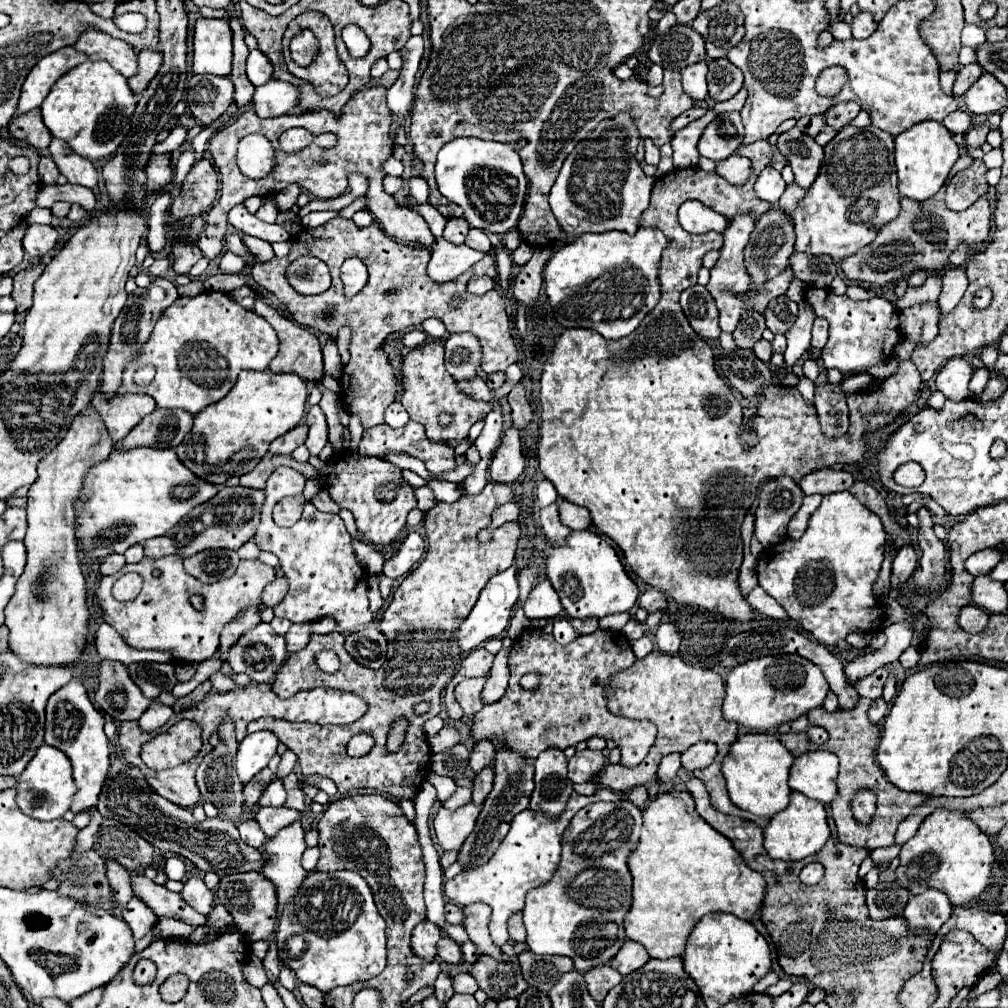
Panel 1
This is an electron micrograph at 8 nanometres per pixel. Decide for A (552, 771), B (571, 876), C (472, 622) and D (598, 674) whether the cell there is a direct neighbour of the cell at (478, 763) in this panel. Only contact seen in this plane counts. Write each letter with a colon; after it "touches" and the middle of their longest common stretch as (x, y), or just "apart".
A: apart
B: apart
C: apart
D: touches (485, 739)

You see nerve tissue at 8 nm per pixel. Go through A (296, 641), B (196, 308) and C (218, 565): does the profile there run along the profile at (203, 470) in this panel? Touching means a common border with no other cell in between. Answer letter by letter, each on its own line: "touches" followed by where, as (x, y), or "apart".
A: apart
B: touches (230, 389)
C: apart

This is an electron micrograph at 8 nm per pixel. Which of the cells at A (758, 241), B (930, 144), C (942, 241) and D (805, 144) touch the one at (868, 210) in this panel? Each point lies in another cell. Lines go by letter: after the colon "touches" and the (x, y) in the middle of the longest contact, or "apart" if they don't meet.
A: touches (794, 231)
B: touches (895, 168)
C: touches (877, 232)
D: touches (819, 169)

